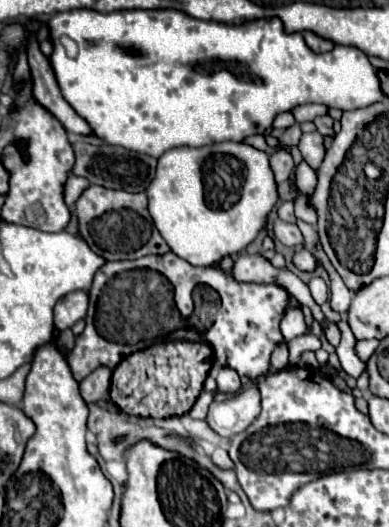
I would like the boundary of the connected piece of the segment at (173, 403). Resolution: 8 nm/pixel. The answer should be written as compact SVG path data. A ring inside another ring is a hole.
M168 341L142 349L126 357L114 369L110 397L122 411L136 417L162 419L172 415L184 415L190 411L196 397L200 395L212 361L214 353L210 345L202 345L200 341Z

